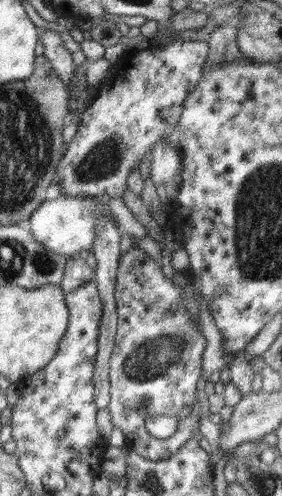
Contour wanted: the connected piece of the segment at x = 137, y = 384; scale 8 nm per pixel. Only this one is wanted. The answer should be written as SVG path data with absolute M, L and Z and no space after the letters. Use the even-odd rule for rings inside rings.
M129 249L119 260L114 290L117 333L109 364L111 400L107 408L113 426L124 433L125 448L148 460L167 459L199 430L196 390L206 339L185 308L177 308L183 282L182 277L168 280L162 267L140 249ZM189 404L196 409L179 419L174 436L154 438L145 428L147 417L176 416Z

